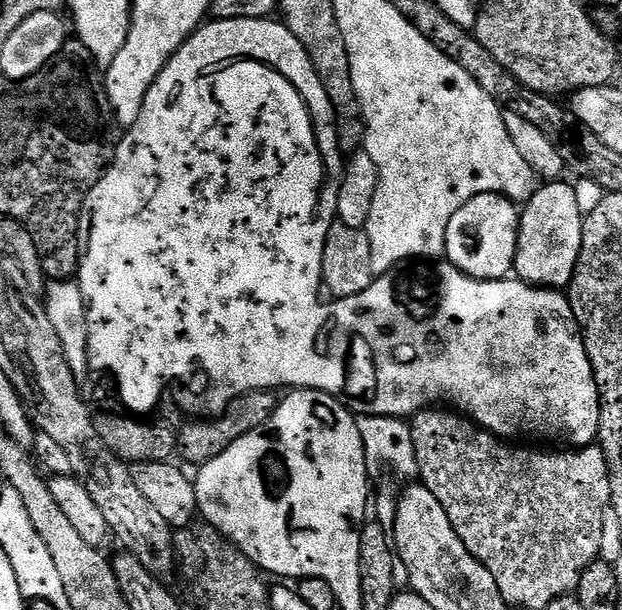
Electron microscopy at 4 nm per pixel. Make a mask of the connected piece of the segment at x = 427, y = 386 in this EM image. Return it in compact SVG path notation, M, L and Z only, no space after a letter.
M267 18L265 20L215 20L211 19L209 22L203 23L198 31L193 32L185 42L180 46L180 50L176 50L176 54L164 66L164 70L160 70L160 74L156 78L156 82L152 82L152 86L148 90L142 105L140 106L140 116L136 118L136 122L131 128L125 129L123 138L112 152L112 159L109 161L108 167L102 176L96 182L96 186L92 186L92 190L86 196L86 203L84 205L85 211L90 212L90 237L85 237L84 251L81 253L78 261L78 274L76 277L79 290L83 292L84 302L86 303L87 312L87 358L90 361L90 366L96 366L107 370L112 370L118 384L124 391L130 393L130 398L134 405L143 412L143 414L150 414L150 411L158 404L158 399L162 396L162 391L165 390L169 384L175 384L174 396L178 399L178 404L187 412L187 417L190 418L213 418L219 416L228 405L236 398L240 398L249 392L264 392L267 390L279 390L278 388L286 388L282 390L309 390L311 392L326 392L329 396L336 396L351 412L361 414L364 416L392 416L395 418L410 418L415 414L429 409L431 406L438 406L443 400L443 405L449 406L451 409L457 410L459 413L465 414L469 419L473 420L479 428L494 433L499 438L514 438L510 436L526 436L529 432L535 432L538 436L547 436L550 440L563 440L563 445L573 446L574 448L584 448L593 445L598 440L598 431L600 430L600 410L602 403L600 402L600 394L596 386L596 378L592 374L592 362L588 362L588 354L586 347L582 341L582 334L574 317L574 311L570 305L569 299L561 291L552 288L543 288L527 284L524 280L517 278L507 278L504 280L477 280L471 276L465 276L464 273L455 268L449 262L430 262L425 268L425 263L414 262L409 266L399 267L397 270L389 273L388 279L385 281L386 288L371 290L360 296L347 296L345 298L335 299L334 304L318 304L318 288L323 287L322 283L322 259L324 258L324 242L322 235L318 228L314 228L312 223L312 214L317 213L318 196L321 193L324 183L324 173L321 160L320 150L317 149L316 138L313 134L313 126L310 121L308 110L305 108L305 102L300 98L300 94L296 92L296 87L292 86L291 82L284 78L282 74L274 76L274 72L270 72L270 68L262 68L262 64L250 64L250 60L306 60L308 54L304 50L304 46L300 46L300 42L296 37L288 31L286 25L274 18Z

